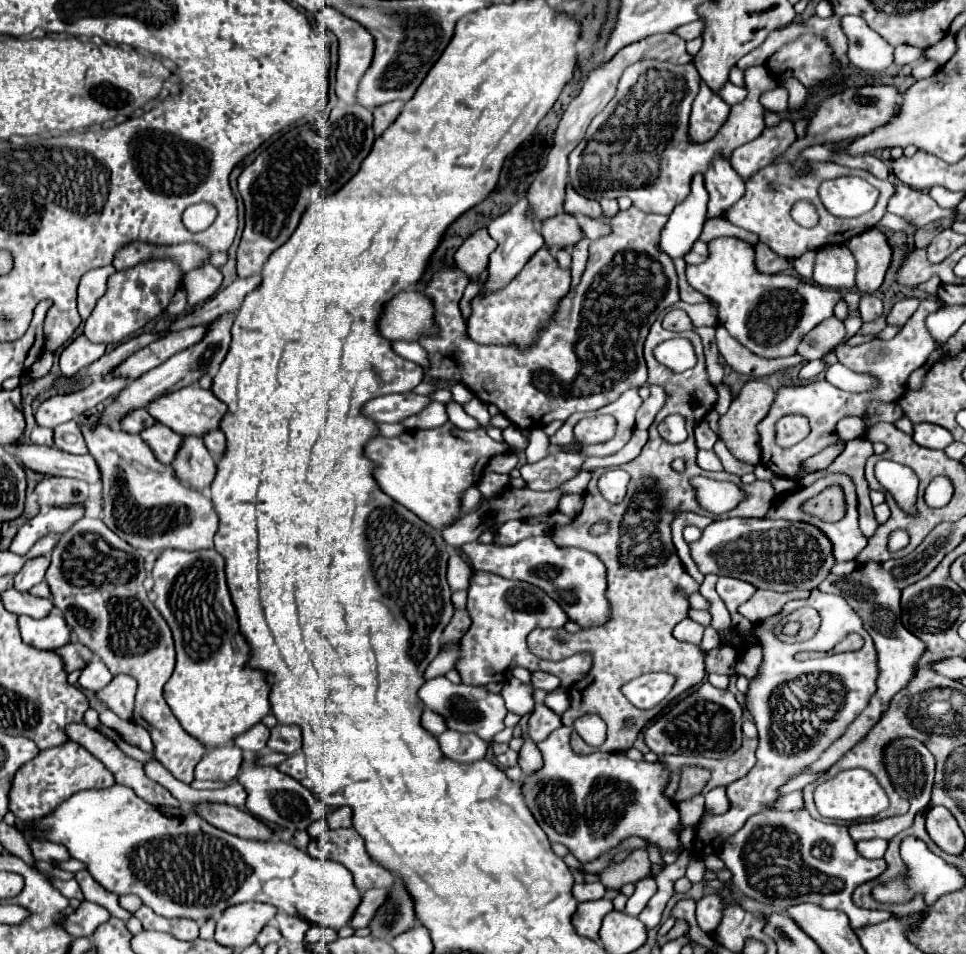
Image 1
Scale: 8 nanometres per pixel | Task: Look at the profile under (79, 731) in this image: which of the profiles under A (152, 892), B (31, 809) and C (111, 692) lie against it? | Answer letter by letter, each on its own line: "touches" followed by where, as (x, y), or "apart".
A: touches (137, 794)
B: touches (95, 758)
C: apart

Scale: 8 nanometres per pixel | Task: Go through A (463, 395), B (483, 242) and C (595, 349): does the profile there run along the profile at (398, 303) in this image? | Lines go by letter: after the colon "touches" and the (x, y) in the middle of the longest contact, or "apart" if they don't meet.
A: apart
B: apart
C: touches (434, 318)

